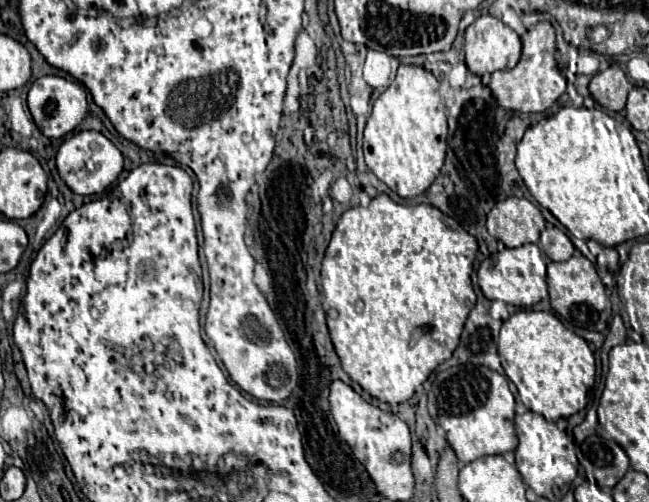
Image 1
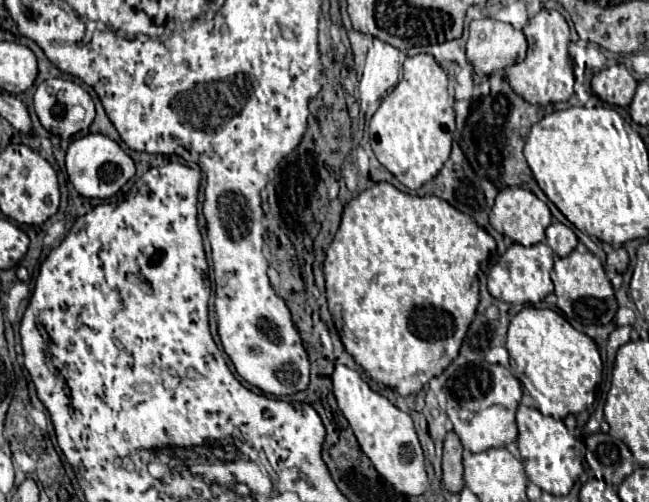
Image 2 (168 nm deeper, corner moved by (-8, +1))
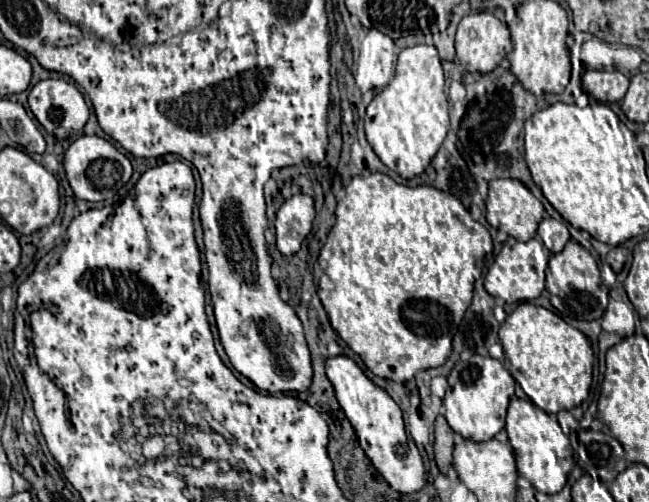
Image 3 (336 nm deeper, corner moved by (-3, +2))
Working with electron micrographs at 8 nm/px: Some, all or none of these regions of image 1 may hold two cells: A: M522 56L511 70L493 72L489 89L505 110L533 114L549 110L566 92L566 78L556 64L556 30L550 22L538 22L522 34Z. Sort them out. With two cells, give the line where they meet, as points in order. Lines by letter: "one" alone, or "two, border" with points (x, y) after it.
A: one

